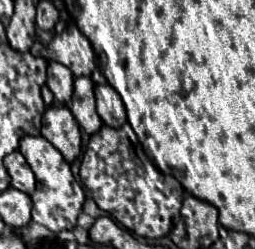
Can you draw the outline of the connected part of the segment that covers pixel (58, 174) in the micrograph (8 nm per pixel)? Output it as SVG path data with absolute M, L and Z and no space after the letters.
M23 137L19 151L25 155L27 163L31 165L35 177L37 177L37 189L31 195L33 201L33 221L51 229L53 233L69 231L77 225L77 217L83 209L85 193L79 181L73 177L69 163L63 159L63 155L43 137Z

